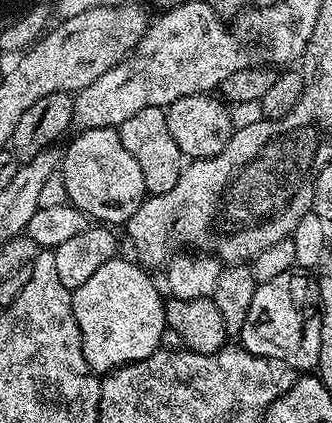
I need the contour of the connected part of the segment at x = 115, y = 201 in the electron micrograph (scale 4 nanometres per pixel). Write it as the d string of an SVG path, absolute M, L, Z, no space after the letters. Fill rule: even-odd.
M86 127L68 140L69 148L59 159L59 174L67 189L67 200L90 220L101 225L124 225L147 198L143 172L135 157L123 146L116 127Z

